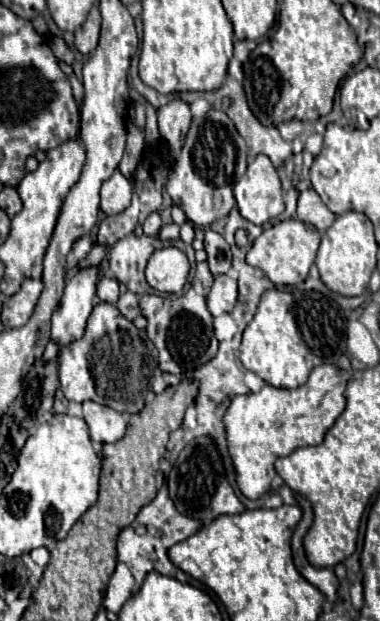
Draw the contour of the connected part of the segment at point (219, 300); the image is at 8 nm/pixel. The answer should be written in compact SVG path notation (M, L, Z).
M216 276L214 286L206 300L212 316L222 316L226 312L232 312L236 302L238 302L238 282L232 276Z

